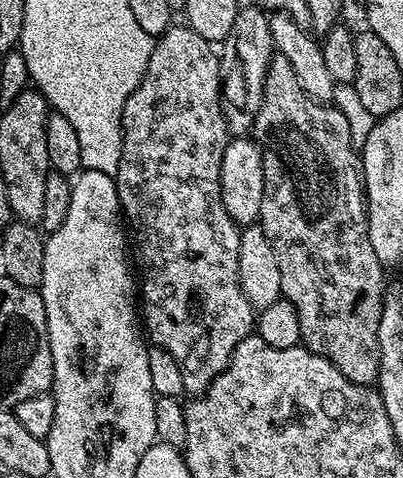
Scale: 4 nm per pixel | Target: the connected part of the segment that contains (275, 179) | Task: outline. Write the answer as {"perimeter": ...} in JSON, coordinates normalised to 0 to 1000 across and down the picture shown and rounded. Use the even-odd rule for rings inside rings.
{"perimeter":[[[682,113],[665,136],[655,211],[625,268],[625,289],[650,312],[655,421],[645,429],[645,473],[680,510],[695,554],[700,623],[725,630],[744,663],[747,724],[804,747],[864,797],[916,810],[935,803],[943,764],[943,663],[953,590],[948,548],[923,521],[908,469],[908,418],[898,335],[866,282],[861,247],[826,220],[787,215],[734,169],[715,119]]]}

